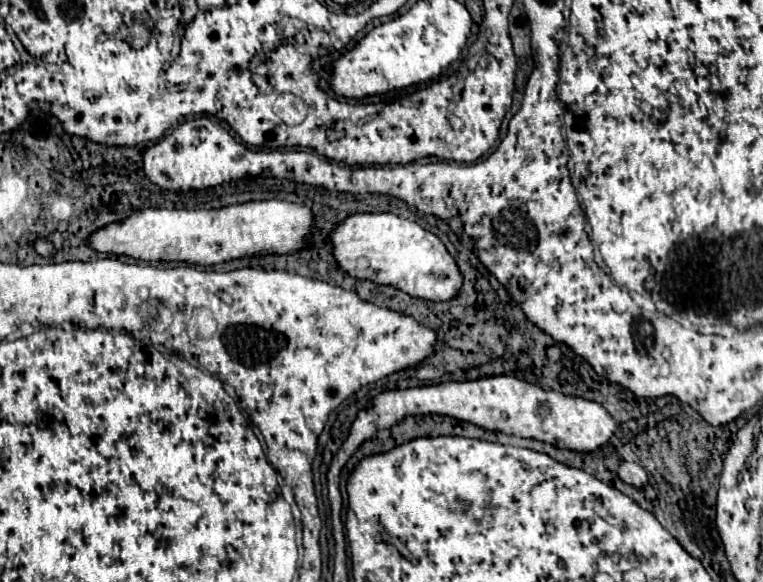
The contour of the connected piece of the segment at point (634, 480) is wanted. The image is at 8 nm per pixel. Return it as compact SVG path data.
M620 463L620 467L618 467L618 475L620 475L620 479L622 481L626 481L626 483L630 483L630 485L646 485L648 483L648 475L646 475L646 471L640 467L640 465L636 465L636 463Z

